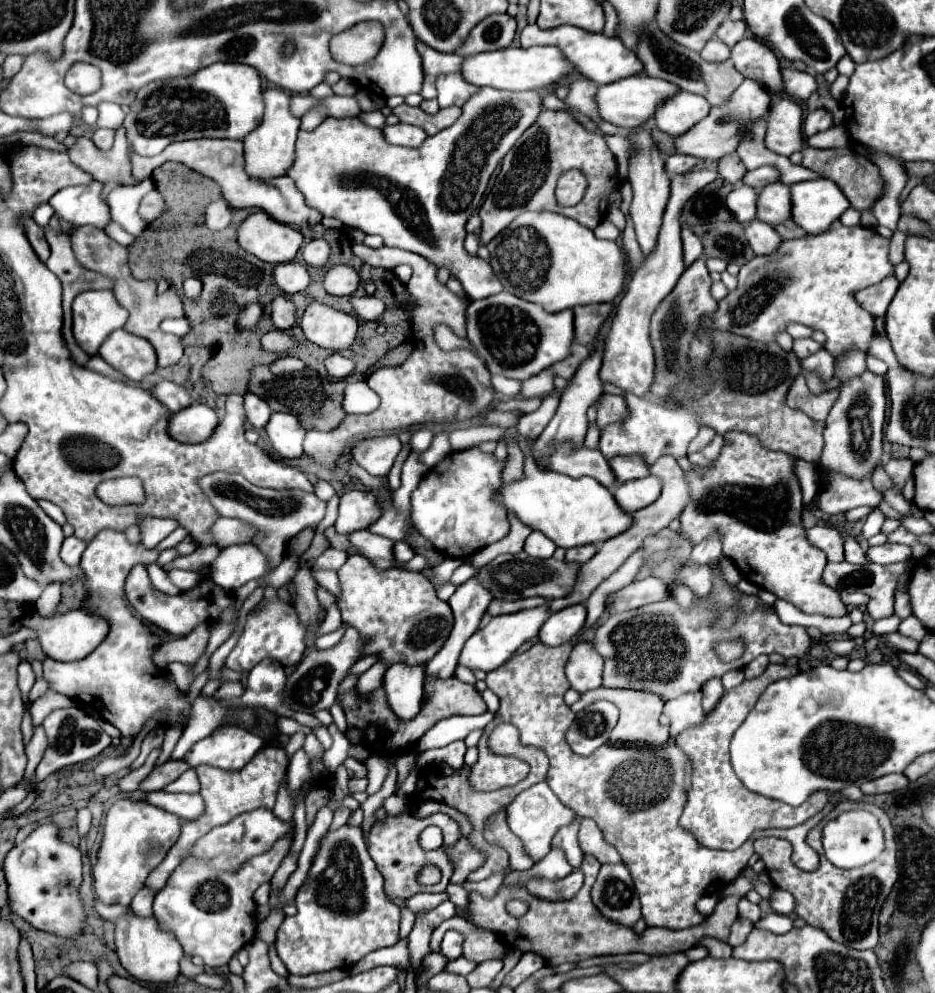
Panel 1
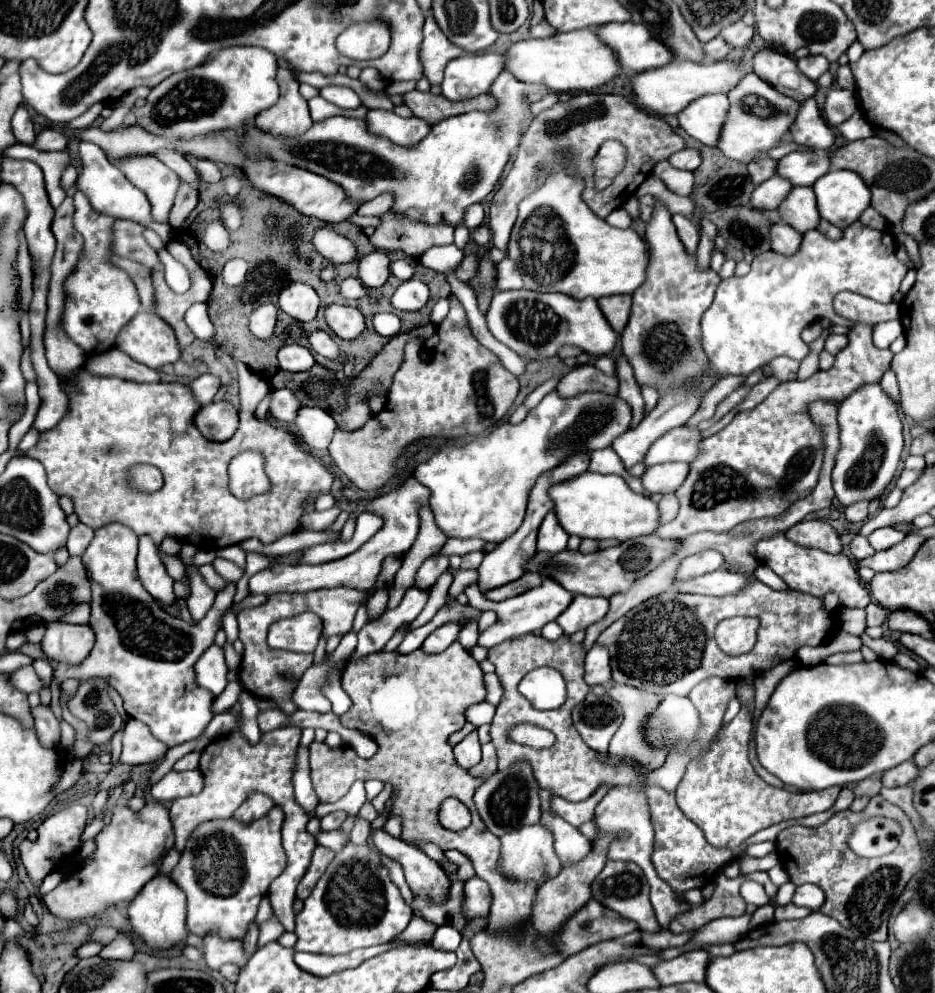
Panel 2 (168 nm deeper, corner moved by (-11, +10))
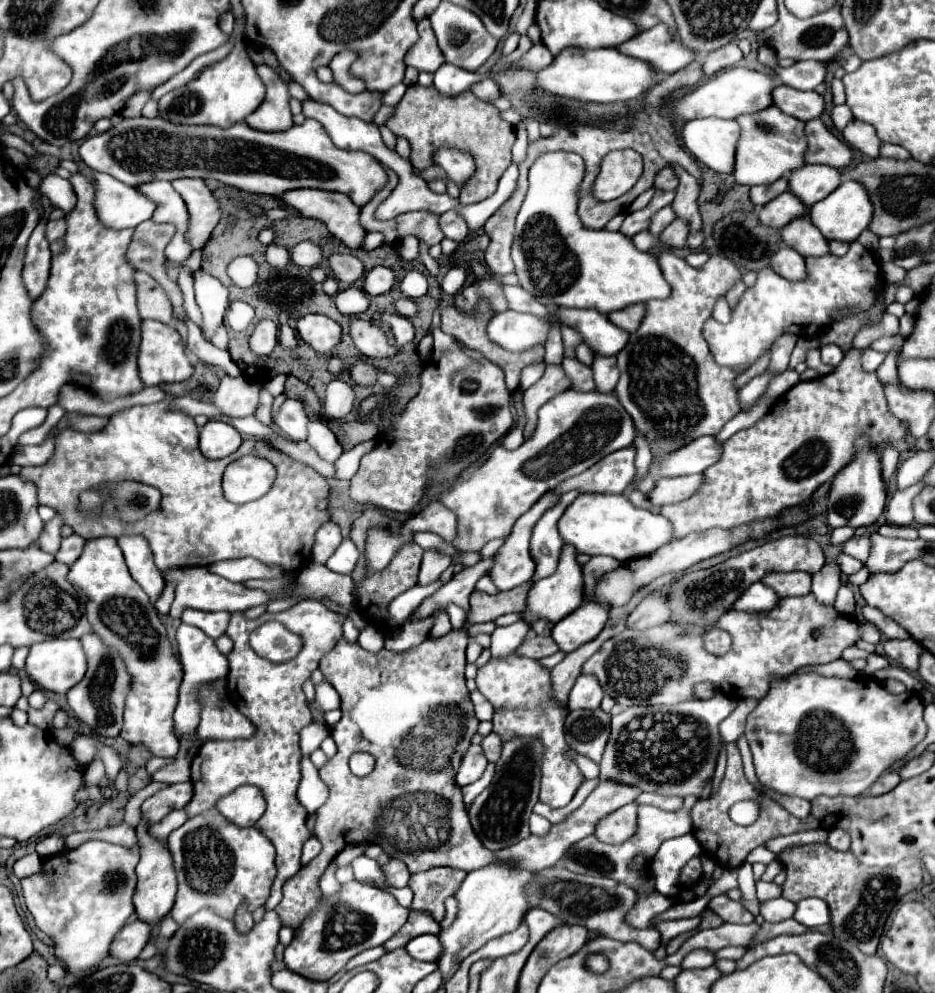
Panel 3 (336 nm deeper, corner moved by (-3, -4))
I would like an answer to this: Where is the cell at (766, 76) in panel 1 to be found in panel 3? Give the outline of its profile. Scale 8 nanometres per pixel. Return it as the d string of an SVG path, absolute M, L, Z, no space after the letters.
M777 86L775 88L775 106L781 108L783 112L787 112L789 116L809 122L823 114L825 100L817 92L797 92L787 86Z

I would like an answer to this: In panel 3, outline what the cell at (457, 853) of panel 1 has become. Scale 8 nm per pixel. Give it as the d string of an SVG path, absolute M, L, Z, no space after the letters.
M431 868L427 872L413 874L409 880L409 888L415 894L411 908L429 912L435 922L443 922L445 900L455 894L465 876L467 874L463 870L455 868Z

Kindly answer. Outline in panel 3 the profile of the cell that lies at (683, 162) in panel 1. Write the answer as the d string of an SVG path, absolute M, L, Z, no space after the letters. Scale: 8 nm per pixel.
M665 166L663 170L659 170L659 172L655 174L655 184L653 184L653 188L657 188L657 190L675 190L677 184L679 184L679 180L677 180L673 168Z

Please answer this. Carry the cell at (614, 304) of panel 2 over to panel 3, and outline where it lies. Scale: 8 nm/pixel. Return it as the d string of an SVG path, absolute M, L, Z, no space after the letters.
M635 304L635 306L629 306L625 310L619 310L619 312L611 312L611 322L615 322L619 328L627 330L627 332L635 332L639 326L641 326L641 320L645 318L645 304Z

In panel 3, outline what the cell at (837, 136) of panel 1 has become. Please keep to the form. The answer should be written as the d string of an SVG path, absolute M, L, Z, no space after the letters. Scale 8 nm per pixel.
M853 120L849 126L845 126L845 130L841 134L843 134L843 140L847 140L847 144L851 148L861 150L869 158L879 158L881 140L877 138L875 128L871 124L861 122L861 120Z

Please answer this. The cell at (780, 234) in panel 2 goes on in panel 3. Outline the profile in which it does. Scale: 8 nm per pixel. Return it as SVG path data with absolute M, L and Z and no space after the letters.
M787 246L775 252L775 258L771 258L771 268L789 282L799 282L807 278L805 258Z

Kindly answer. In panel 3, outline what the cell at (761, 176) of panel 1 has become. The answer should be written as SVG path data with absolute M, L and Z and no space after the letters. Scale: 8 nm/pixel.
M807 164L803 166L803 170L795 170L789 182L791 182L789 190L805 206L813 206L815 202L827 198L841 184L841 174L837 168L831 168L831 166Z

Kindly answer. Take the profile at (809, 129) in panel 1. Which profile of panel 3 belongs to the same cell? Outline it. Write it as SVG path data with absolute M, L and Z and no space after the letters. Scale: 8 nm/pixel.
M847 104L843 106L835 106L833 112L831 112L831 118L833 118L833 124L835 124L835 130L841 132L851 120L853 120L853 114L851 114L851 108Z

